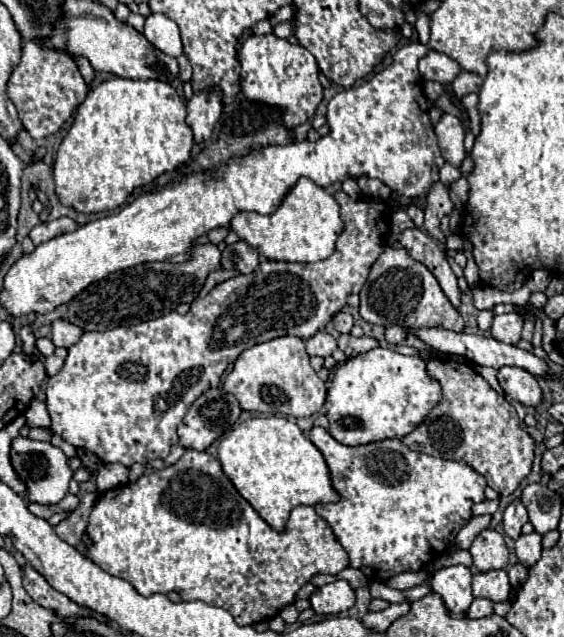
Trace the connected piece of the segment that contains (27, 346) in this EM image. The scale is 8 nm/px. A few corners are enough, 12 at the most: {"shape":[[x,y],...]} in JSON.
{"shape":[[23,325],[23,353],[31,355],[35,351],[35,337],[31,325]]}

